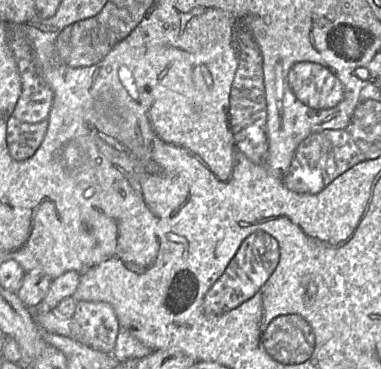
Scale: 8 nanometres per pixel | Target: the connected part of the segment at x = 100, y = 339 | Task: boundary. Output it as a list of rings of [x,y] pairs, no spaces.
[[[78,302],[70,319],[70,327],[74,340],[96,351],[113,353],[119,323],[109,303]]]

